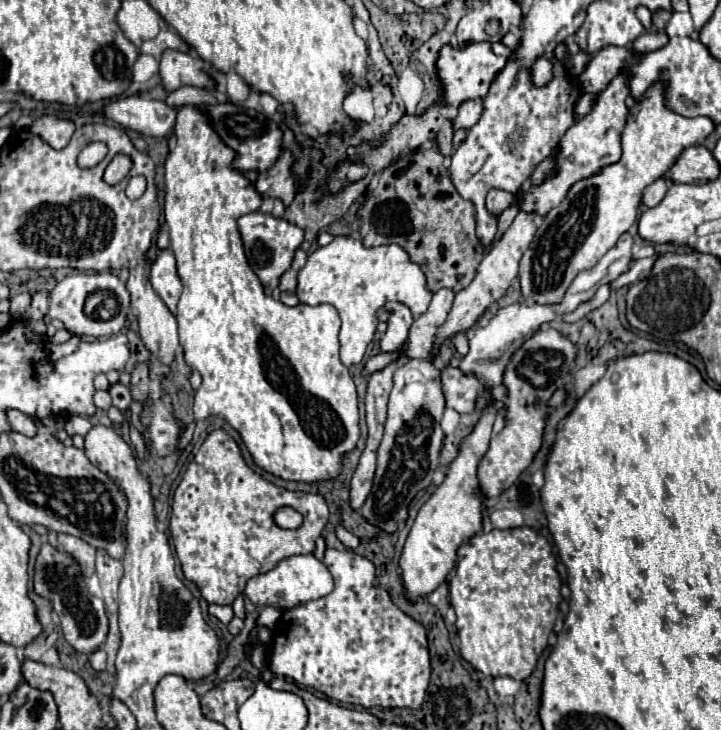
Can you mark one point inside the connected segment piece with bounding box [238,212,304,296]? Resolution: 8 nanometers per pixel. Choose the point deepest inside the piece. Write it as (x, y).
(270, 243)

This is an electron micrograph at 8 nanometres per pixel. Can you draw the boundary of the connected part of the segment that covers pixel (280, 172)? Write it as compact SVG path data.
M282 152L282 156L270 166L268 170L260 172L256 178L256 190L262 196L262 200L278 198L284 206L288 206L294 198L294 178L290 172L292 156L290 152Z

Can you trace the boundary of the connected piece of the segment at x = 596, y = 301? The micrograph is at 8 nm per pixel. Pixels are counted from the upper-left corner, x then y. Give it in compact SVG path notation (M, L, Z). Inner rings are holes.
M602 284L600 288L598 288L598 292L596 292L596 296L590 300L590 302L586 302L586 304L582 304L578 310L574 310L572 314L566 314L564 316L564 320L566 322L576 322L576 320L580 320L580 318L584 318L588 312L592 312L592 310L596 310L598 306L602 306L608 298L610 298L610 292L612 292L612 288L610 288L610 284Z

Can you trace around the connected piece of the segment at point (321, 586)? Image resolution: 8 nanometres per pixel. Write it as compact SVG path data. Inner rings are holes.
M304 554L304 556L290 556L282 562L278 562L278 566L266 574L254 576L248 584L244 594L256 604L256 606L276 606L280 610L284 608L292 608L300 602L308 602L308 600L318 600L326 594L330 594L334 588L332 584L332 574L328 572L328 568L316 560L312 554Z

